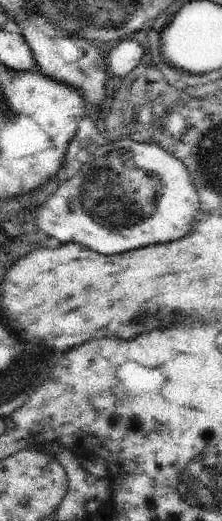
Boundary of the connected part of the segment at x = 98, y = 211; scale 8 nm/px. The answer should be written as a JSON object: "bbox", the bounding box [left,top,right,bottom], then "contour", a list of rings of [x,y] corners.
{"bbox":[37,139,201,254],"contour":[[[119,139],[110,142],[109,148],[111,150],[105,152],[93,151],[77,174],[69,178],[49,198],[45,198],[46,203],[37,207],[37,226],[63,244],[79,242],[103,254],[129,252],[147,244],[173,242],[187,236],[193,230],[193,224],[199,220],[201,200],[185,164],[181,164],[175,156],[167,154],[155,144],[139,144],[131,139]]]}

